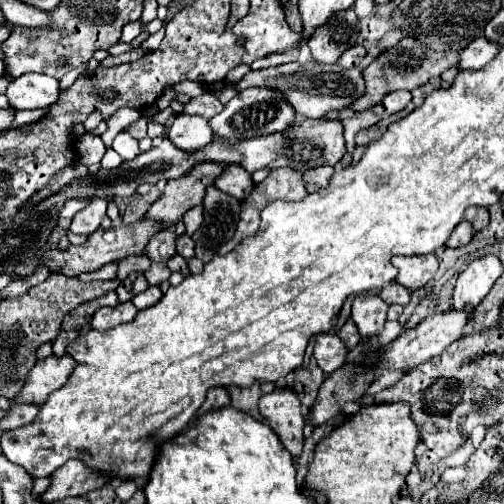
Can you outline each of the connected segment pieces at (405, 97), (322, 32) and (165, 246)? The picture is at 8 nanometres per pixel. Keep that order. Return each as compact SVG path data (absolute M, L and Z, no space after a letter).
M398 90L398 92L390 92L390 94L382 100L382 104L384 104L384 108L386 108L388 114L394 114L394 112L404 110L406 104L408 104L410 100L412 100L410 92L406 92L406 90Z
M352 8L338 12L330 18L328 26L318 28L310 38L308 46L312 58L322 64L336 64L340 56L356 44L358 38L358 18Z
M172 230L158 232L144 252L152 264L166 264L176 254L176 234Z

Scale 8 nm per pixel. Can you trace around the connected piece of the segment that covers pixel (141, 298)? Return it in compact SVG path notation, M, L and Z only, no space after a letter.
M150 286L150 288L148 288L148 290L144 290L142 294L134 296L134 298L132 298L132 304L134 304L138 310L146 310L146 308L150 308L150 306L158 304L158 302L160 302L160 298L162 298L160 288L158 288L158 286Z

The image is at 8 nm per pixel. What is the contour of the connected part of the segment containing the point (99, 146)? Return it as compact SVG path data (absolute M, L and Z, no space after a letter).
M85 133L76 143L76 150L79 155L79 162L89 167L94 164L99 164L106 147L100 136L95 136L90 133Z

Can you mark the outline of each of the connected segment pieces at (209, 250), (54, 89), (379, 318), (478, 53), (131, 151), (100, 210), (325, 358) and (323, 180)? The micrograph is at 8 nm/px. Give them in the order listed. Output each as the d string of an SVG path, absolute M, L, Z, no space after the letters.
M210 186L204 198L204 210L214 216L214 220L204 220L192 240L196 242L196 258L206 264L216 256L218 248L234 236L240 220L240 202L216 186Z
M22 74L20 78L10 82L6 92L12 108L16 110L48 108L58 100L58 94L58 80L42 74Z
M360 294L352 304L352 320L356 322L360 336L370 338L378 336L386 322L386 302L382 302L376 294Z
M478 38L460 52L458 68L462 72L464 70L478 70L478 68L486 66L496 56L496 52L498 52L498 44L492 44L486 38Z
M120 132L120 134L114 138L112 149L126 161L134 159L141 153L138 140L134 140L134 138L132 138L130 134L126 134L126 132Z
M94 198L94 200L90 200L90 204L86 208L82 208L74 216L74 220L70 224L70 232L90 236L92 232L96 232L100 228L100 222L106 216L106 208L108 208L108 200L106 198Z
M322 334L316 338L314 358L326 374L332 374L346 364L348 350L336 334Z
M320 166L320 168L312 168L308 172L302 174L304 182L306 182L306 190L308 192L318 192L320 188L324 188L328 184L328 178L334 174L334 168L330 166Z

